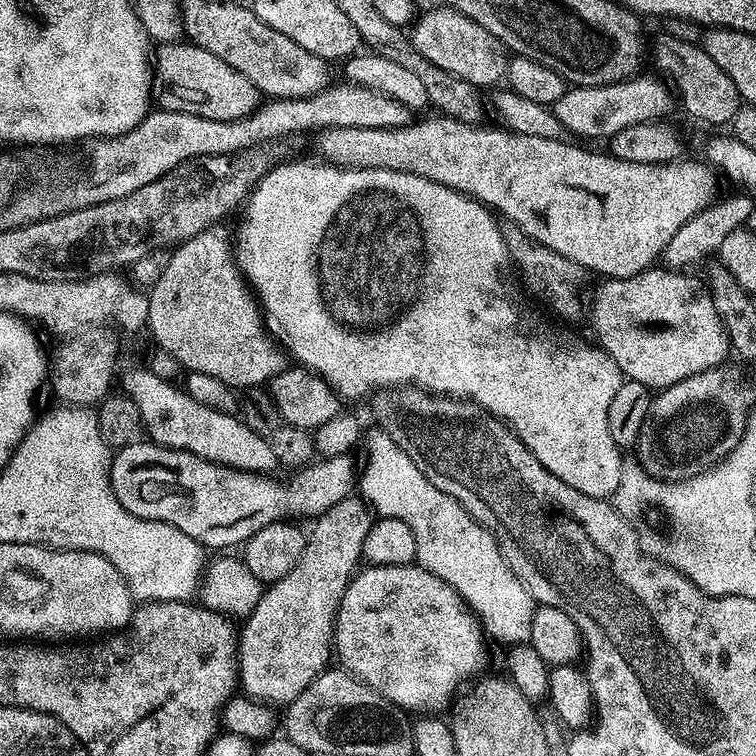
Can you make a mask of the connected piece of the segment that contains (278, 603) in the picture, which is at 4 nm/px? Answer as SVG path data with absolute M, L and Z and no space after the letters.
M350 494L334 502L330 510L311 521L312 529L309 527L306 532L308 541L302 550L302 558L294 562L294 570L261 591L258 606L254 606L252 613L243 621L244 628L242 624L238 632L238 684L253 700L286 706L329 667L328 655L331 657L334 652L336 611L340 608L344 591L348 589L349 580L357 571L356 563L361 563L364 543L373 523L373 513L359 495Z

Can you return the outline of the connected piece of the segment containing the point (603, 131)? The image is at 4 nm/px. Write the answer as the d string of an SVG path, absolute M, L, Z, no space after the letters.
M637 74L630 80L606 86L565 87L562 98L558 98L558 102L550 106L551 110L558 118L558 122L562 122L567 133L574 132L590 140L607 141L614 134L618 134L618 130L626 130L626 126L667 121L668 115L678 108L677 97L659 75L656 75L657 77L644 75Z

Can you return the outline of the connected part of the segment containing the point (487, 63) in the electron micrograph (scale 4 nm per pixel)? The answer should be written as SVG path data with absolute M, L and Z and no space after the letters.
M447 6L432 8L423 16L424 13L415 21L410 32L412 44L418 54L422 54L422 58L434 62L434 66L466 82L475 84L481 90L491 89L496 86L491 84L496 84L499 80L501 83L505 79L510 56L500 40L490 34L490 30L478 26L478 22L466 18L466 14Z

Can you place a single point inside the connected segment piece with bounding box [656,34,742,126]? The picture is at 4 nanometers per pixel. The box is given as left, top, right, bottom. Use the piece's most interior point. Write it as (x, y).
(706, 92)

